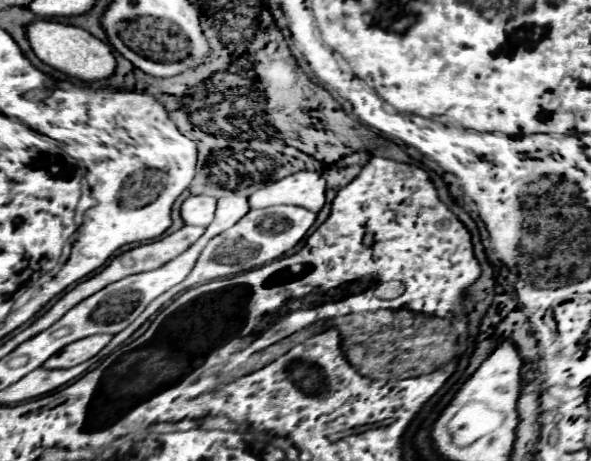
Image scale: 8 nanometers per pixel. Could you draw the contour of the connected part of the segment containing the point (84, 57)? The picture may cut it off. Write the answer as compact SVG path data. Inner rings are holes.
M34 21L28 25L28 41L40 61L82 83L96 83L110 79L116 71L116 59L110 47L100 39L96 39L94 35L90 35L88 31L78 29L74 25L56 23L56 21Z

